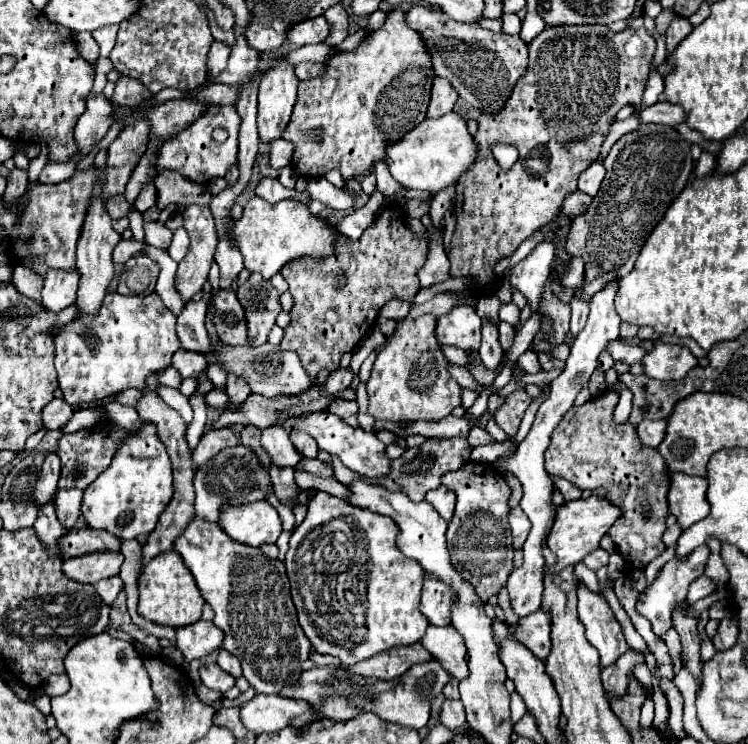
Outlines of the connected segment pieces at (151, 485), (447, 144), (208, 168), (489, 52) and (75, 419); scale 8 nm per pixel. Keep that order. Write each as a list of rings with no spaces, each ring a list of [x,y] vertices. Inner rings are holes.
[[[110,402],[104,408],[106,416],[130,432],[130,440],[118,448],[114,460],[102,476],[98,476],[90,488],[84,490],[82,514],[92,528],[108,530],[120,538],[136,538],[138,534],[148,534],[154,530],[158,516],[164,512],[172,500],[172,464],[162,440],[158,440],[154,424],[142,420],[134,408]],[[142,424],[142,428],[138,428]]]
[[[448,112],[436,120],[426,118],[420,126],[414,128],[414,132],[408,132],[408,136],[404,136],[400,142],[388,146],[386,154],[390,174],[402,186],[414,190],[428,190],[430,194],[436,194],[456,184],[460,174],[468,172],[468,168],[476,160],[478,146],[468,132],[466,120],[456,112]]]
[[[210,106],[204,116],[200,116],[194,124],[190,124],[186,130],[182,130],[178,136],[164,142],[158,150],[158,162],[156,168],[172,168],[184,174],[186,178],[206,184],[212,178],[224,176],[230,166],[238,164],[238,128],[240,128],[240,116],[236,106]],[[216,128],[224,128],[228,132],[226,142],[216,142],[212,138],[212,132]]]
[[[426,4],[410,6],[404,16],[410,28],[422,36],[424,46],[432,58],[434,72],[450,80],[450,84],[466,102],[480,108],[482,112],[498,112],[504,106],[516,80],[528,66],[528,50],[520,36],[494,34],[480,28],[478,24],[456,22]]]
[[[101,408],[77,410],[73,413],[72,418],[66,426],[62,427],[61,430],[66,434],[90,428],[104,417],[105,415]]]

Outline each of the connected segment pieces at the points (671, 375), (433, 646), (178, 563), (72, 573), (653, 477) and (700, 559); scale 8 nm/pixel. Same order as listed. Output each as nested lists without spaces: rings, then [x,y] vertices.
[[[658,342],[646,356],[642,358],[644,374],[658,380],[680,380],[698,364],[696,356],[678,344]]]
[[[428,626],[421,643],[426,644],[426,648],[456,680],[468,676],[468,666],[464,658],[466,646],[462,644],[462,634],[454,626],[446,626],[446,628]]]
[[[174,550],[166,554],[158,554],[156,558],[150,560],[150,564],[144,568],[138,580],[138,592],[140,592],[138,612],[146,620],[152,620],[156,624],[166,624],[172,628],[188,626],[200,620],[204,598],[196,586],[192,572],[186,568],[184,560]]]
[[[92,552],[90,556],[66,558],[64,574],[76,582],[94,584],[102,578],[110,578],[120,572],[122,554],[120,552]]]
[[[606,390],[592,404],[578,406],[578,412],[566,412],[546,450],[546,470],[550,476],[566,478],[580,490],[606,488],[608,500],[622,510],[608,536],[630,566],[646,568],[650,560],[666,550],[662,534],[668,516],[668,468],[658,450],[640,444],[632,424],[618,426],[612,422],[616,402],[618,394]]]
[[[708,546],[698,548],[698,552],[692,552],[688,560],[670,560],[660,574],[656,576],[656,580],[640,594],[638,602],[636,602],[636,612],[642,614],[644,618],[648,618],[652,622],[652,630],[654,634],[662,636],[668,628],[672,628],[672,612],[674,612],[674,604],[682,604],[688,592],[688,584],[694,582],[698,576],[702,576],[704,566],[706,566],[706,558],[708,558],[710,550]]]

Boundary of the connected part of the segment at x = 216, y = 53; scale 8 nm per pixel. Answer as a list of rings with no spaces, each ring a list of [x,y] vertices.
[[[214,40],[210,50],[208,50],[208,56],[206,56],[206,66],[208,66],[208,78],[210,80],[216,78],[220,72],[224,72],[226,64],[228,64],[228,58],[230,58],[228,44]]]

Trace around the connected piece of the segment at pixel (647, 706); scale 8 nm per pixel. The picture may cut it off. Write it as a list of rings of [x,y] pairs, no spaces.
[[[646,698],[644,706],[642,706],[640,726],[642,726],[642,728],[650,728],[650,726],[652,726],[652,718],[654,718],[654,700],[652,700],[652,698]]]

